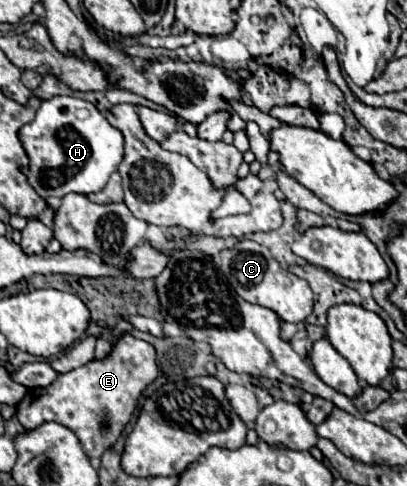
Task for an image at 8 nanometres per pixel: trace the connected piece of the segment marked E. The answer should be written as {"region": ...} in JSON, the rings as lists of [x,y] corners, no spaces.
{"region":[[[125,335],[105,359],[93,359],[83,367],[59,375],[49,387],[29,389],[27,397],[17,405],[17,417],[25,429],[35,429],[47,421],[61,423],[69,427],[81,441],[89,459],[101,457],[115,439],[121,435],[123,427],[131,419],[141,391],[155,381],[157,357],[155,347],[133,335]]]}

